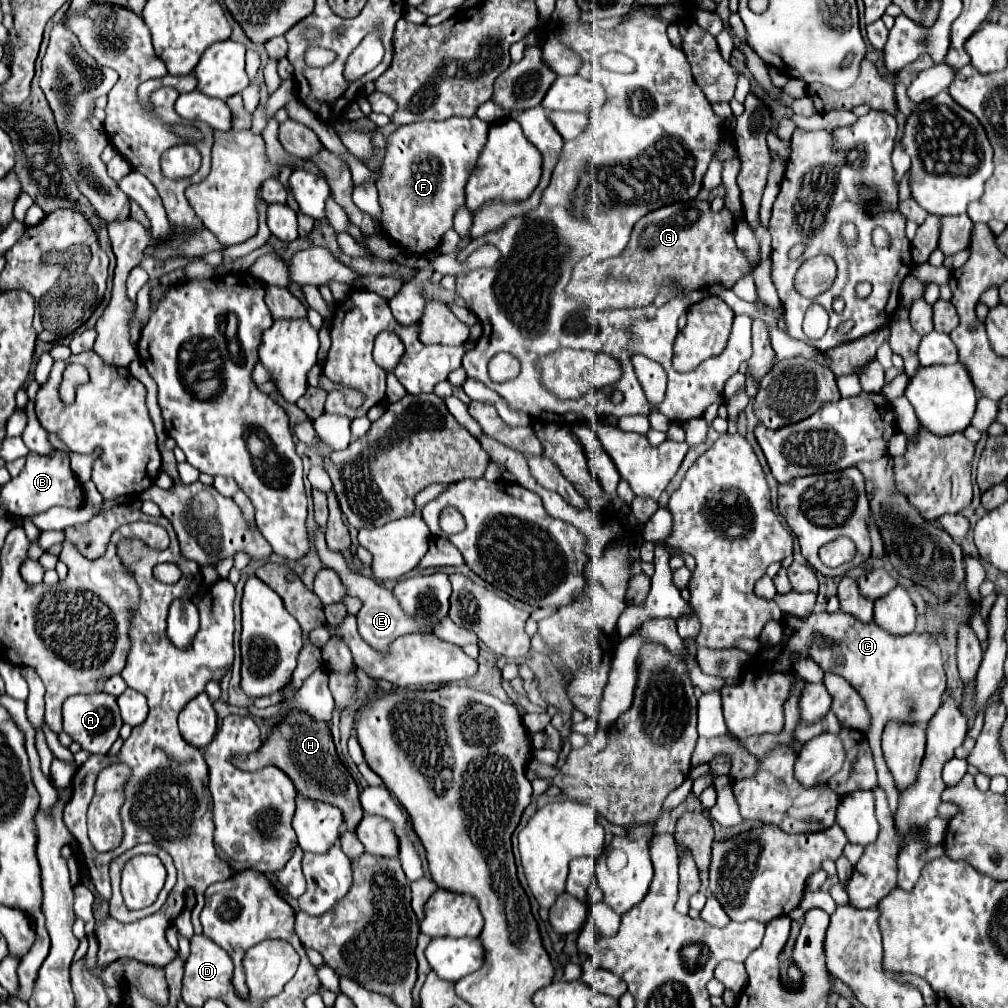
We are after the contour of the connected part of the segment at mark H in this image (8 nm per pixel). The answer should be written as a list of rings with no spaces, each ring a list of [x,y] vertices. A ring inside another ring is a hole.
[[[292,709],[292,711],[284,713],[282,721],[276,723],[274,727],[270,727],[268,737],[262,743],[262,747],[256,753],[236,759],[234,763],[244,771],[258,771],[268,765],[278,767],[292,779],[296,791],[302,797],[338,807],[344,815],[344,823],[350,833],[356,831],[356,825],[364,817],[362,805],[358,801],[358,787],[356,787],[352,775],[346,771],[346,767],[342,765],[342,761],[336,755],[336,747],[334,747],[328,723],[314,721],[304,711]]]

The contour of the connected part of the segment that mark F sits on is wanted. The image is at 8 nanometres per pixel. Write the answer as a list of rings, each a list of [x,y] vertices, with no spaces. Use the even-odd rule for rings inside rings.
[[[450,117],[448,121],[422,121],[402,125],[396,133],[388,137],[382,177],[378,179],[378,183],[392,185],[390,193],[380,201],[384,213],[384,229],[392,241],[400,245],[416,245],[420,251],[410,251],[414,255],[428,253],[440,245],[442,235],[452,227],[452,217],[456,209],[464,205],[464,187],[486,145],[488,129],[490,125],[478,117]]]

